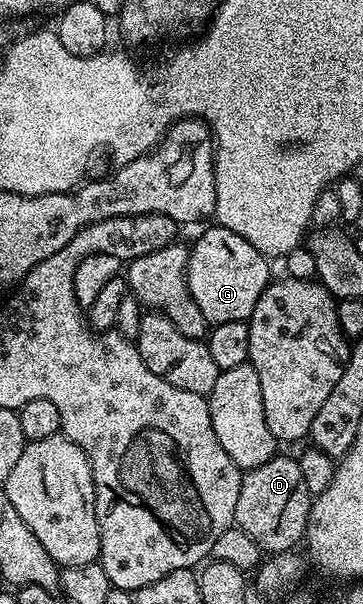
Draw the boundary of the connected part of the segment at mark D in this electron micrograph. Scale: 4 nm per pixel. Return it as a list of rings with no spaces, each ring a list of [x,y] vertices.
[[[284,454],[273,456],[263,466],[248,469],[242,475],[239,486],[239,502],[235,502],[233,523],[242,528],[265,554],[291,552],[305,538],[305,528],[309,525],[311,497],[307,482],[303,482],[300,459]]]

